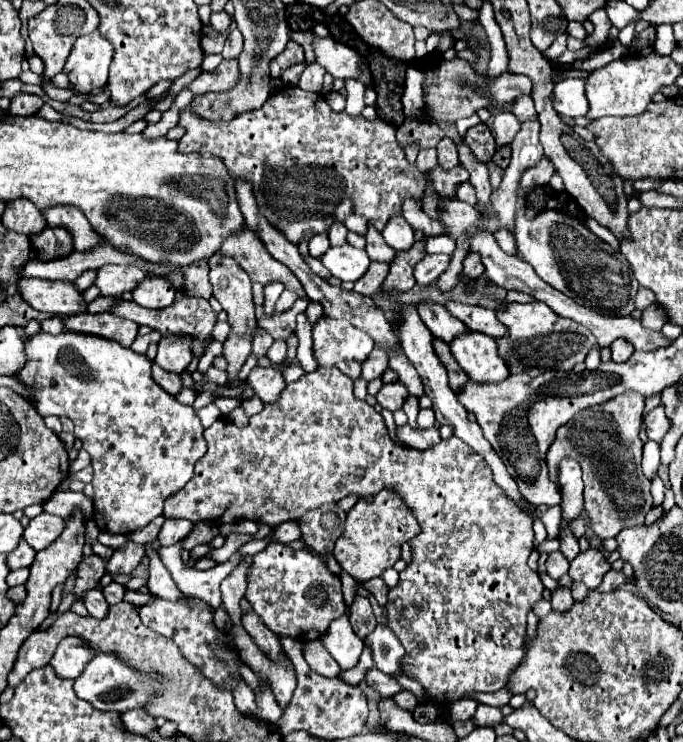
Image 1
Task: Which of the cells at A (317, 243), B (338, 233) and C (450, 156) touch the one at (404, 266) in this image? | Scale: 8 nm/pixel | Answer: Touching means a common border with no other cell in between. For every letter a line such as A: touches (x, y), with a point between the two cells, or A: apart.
A: apart
B: apart
C: apart

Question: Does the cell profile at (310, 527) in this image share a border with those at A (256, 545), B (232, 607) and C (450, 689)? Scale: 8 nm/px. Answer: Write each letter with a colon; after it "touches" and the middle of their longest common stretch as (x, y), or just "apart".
A: apart
B: apart
C: touches (315, 508)

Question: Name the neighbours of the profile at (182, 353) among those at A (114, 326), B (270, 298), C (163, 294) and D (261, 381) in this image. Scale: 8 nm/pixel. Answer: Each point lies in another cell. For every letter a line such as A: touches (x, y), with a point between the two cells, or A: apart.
A: apart
B: apart
C: apart
D: apart

